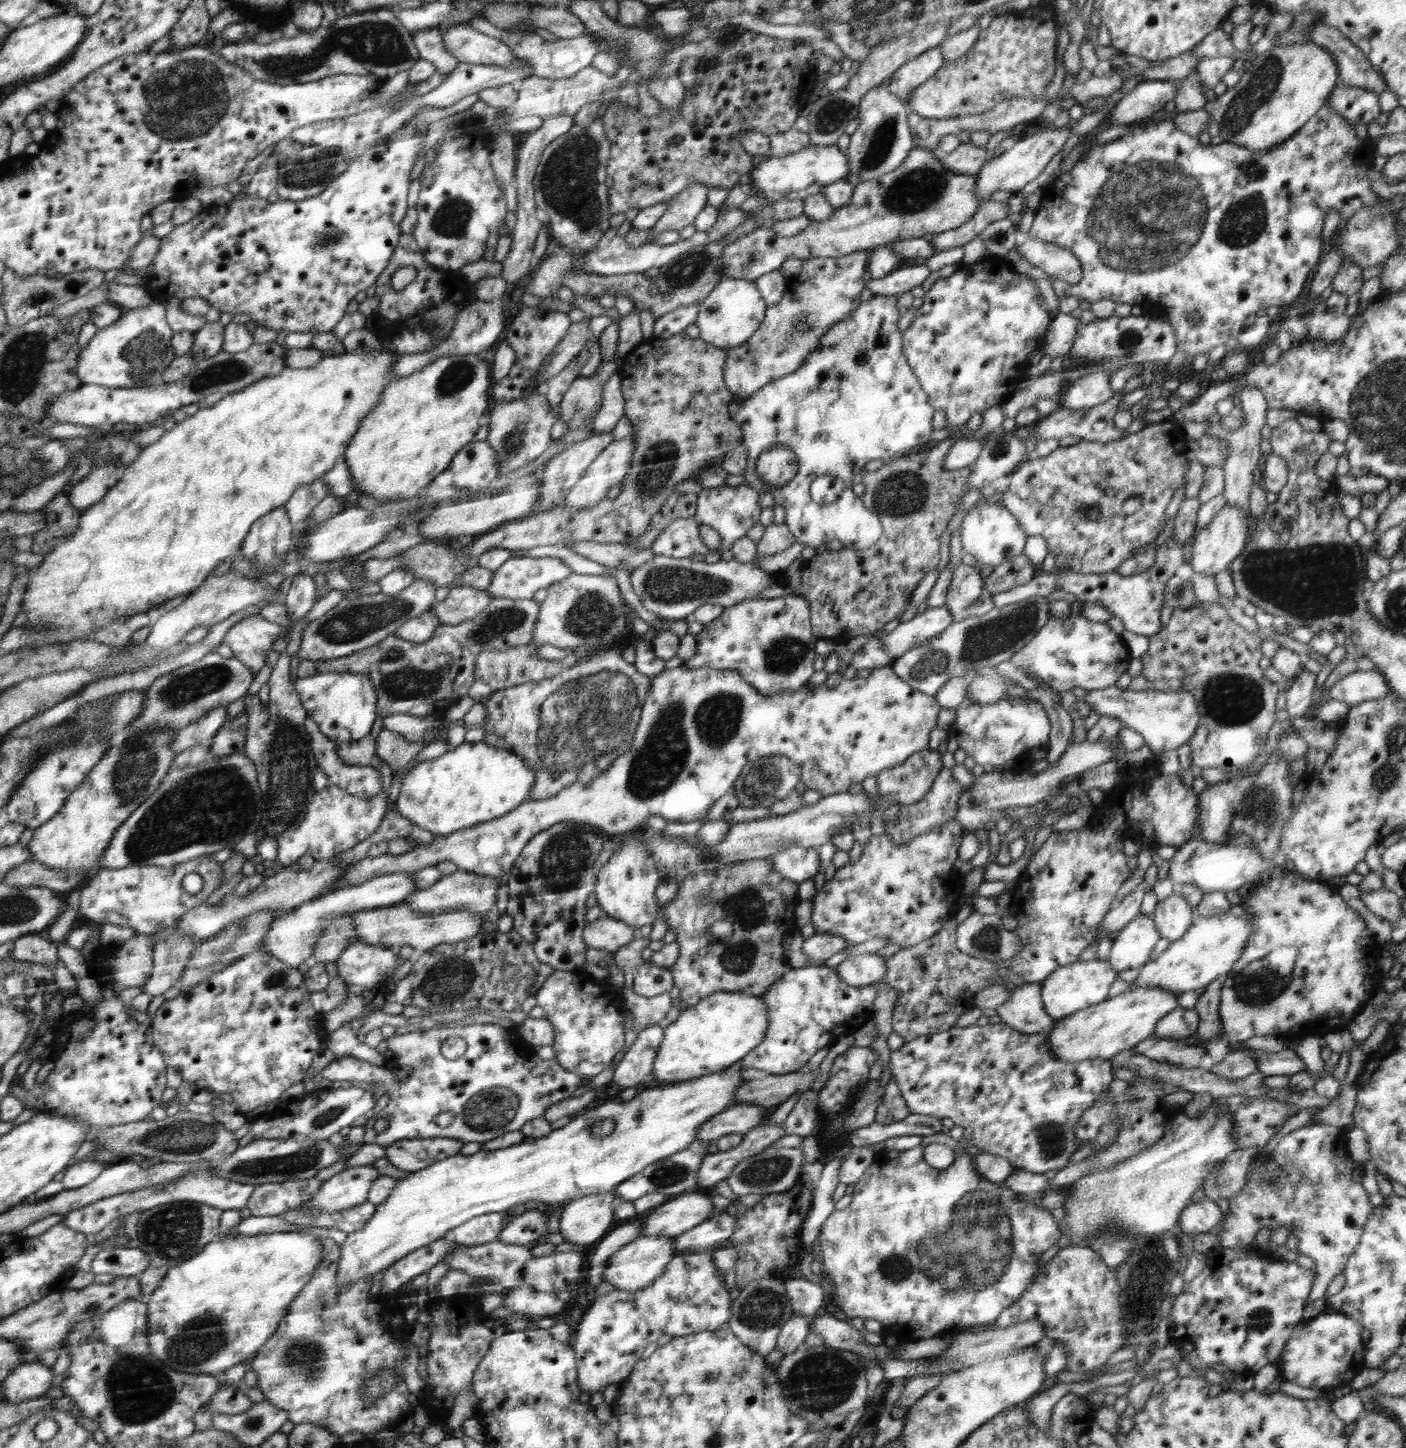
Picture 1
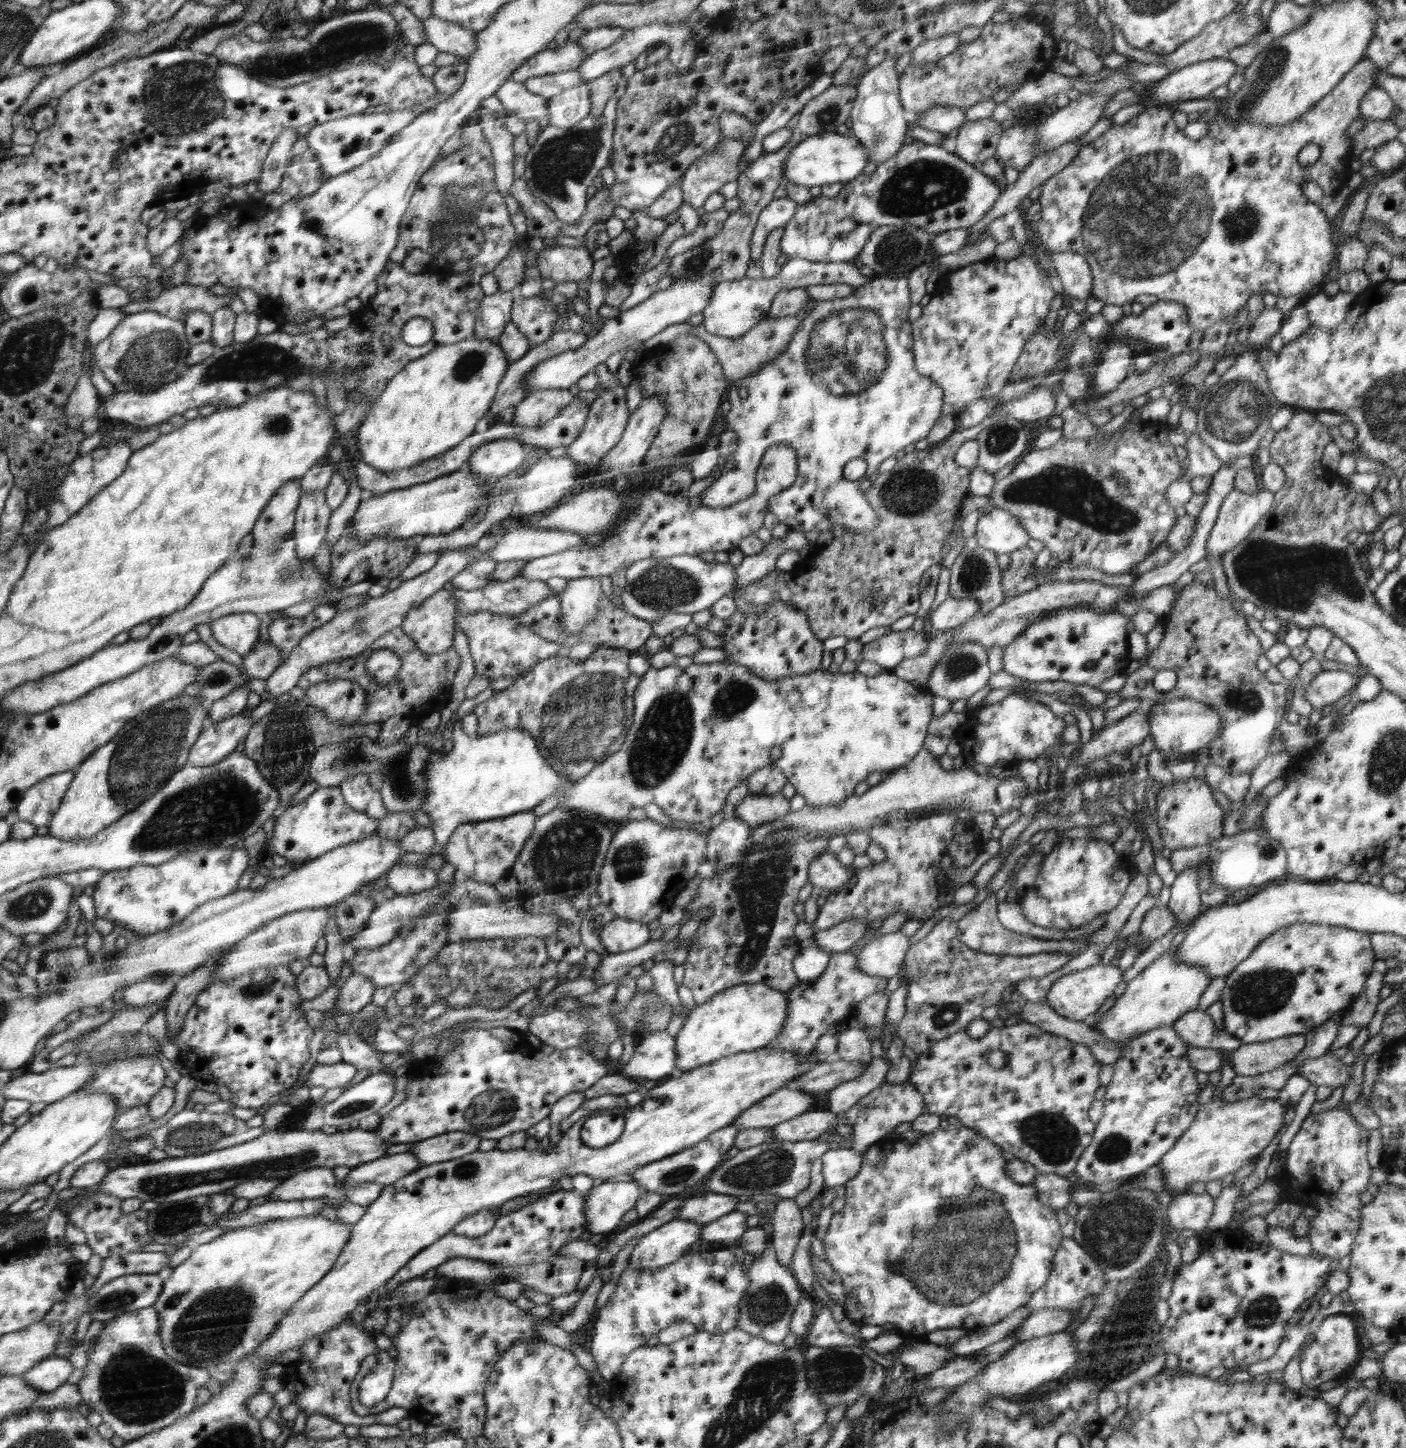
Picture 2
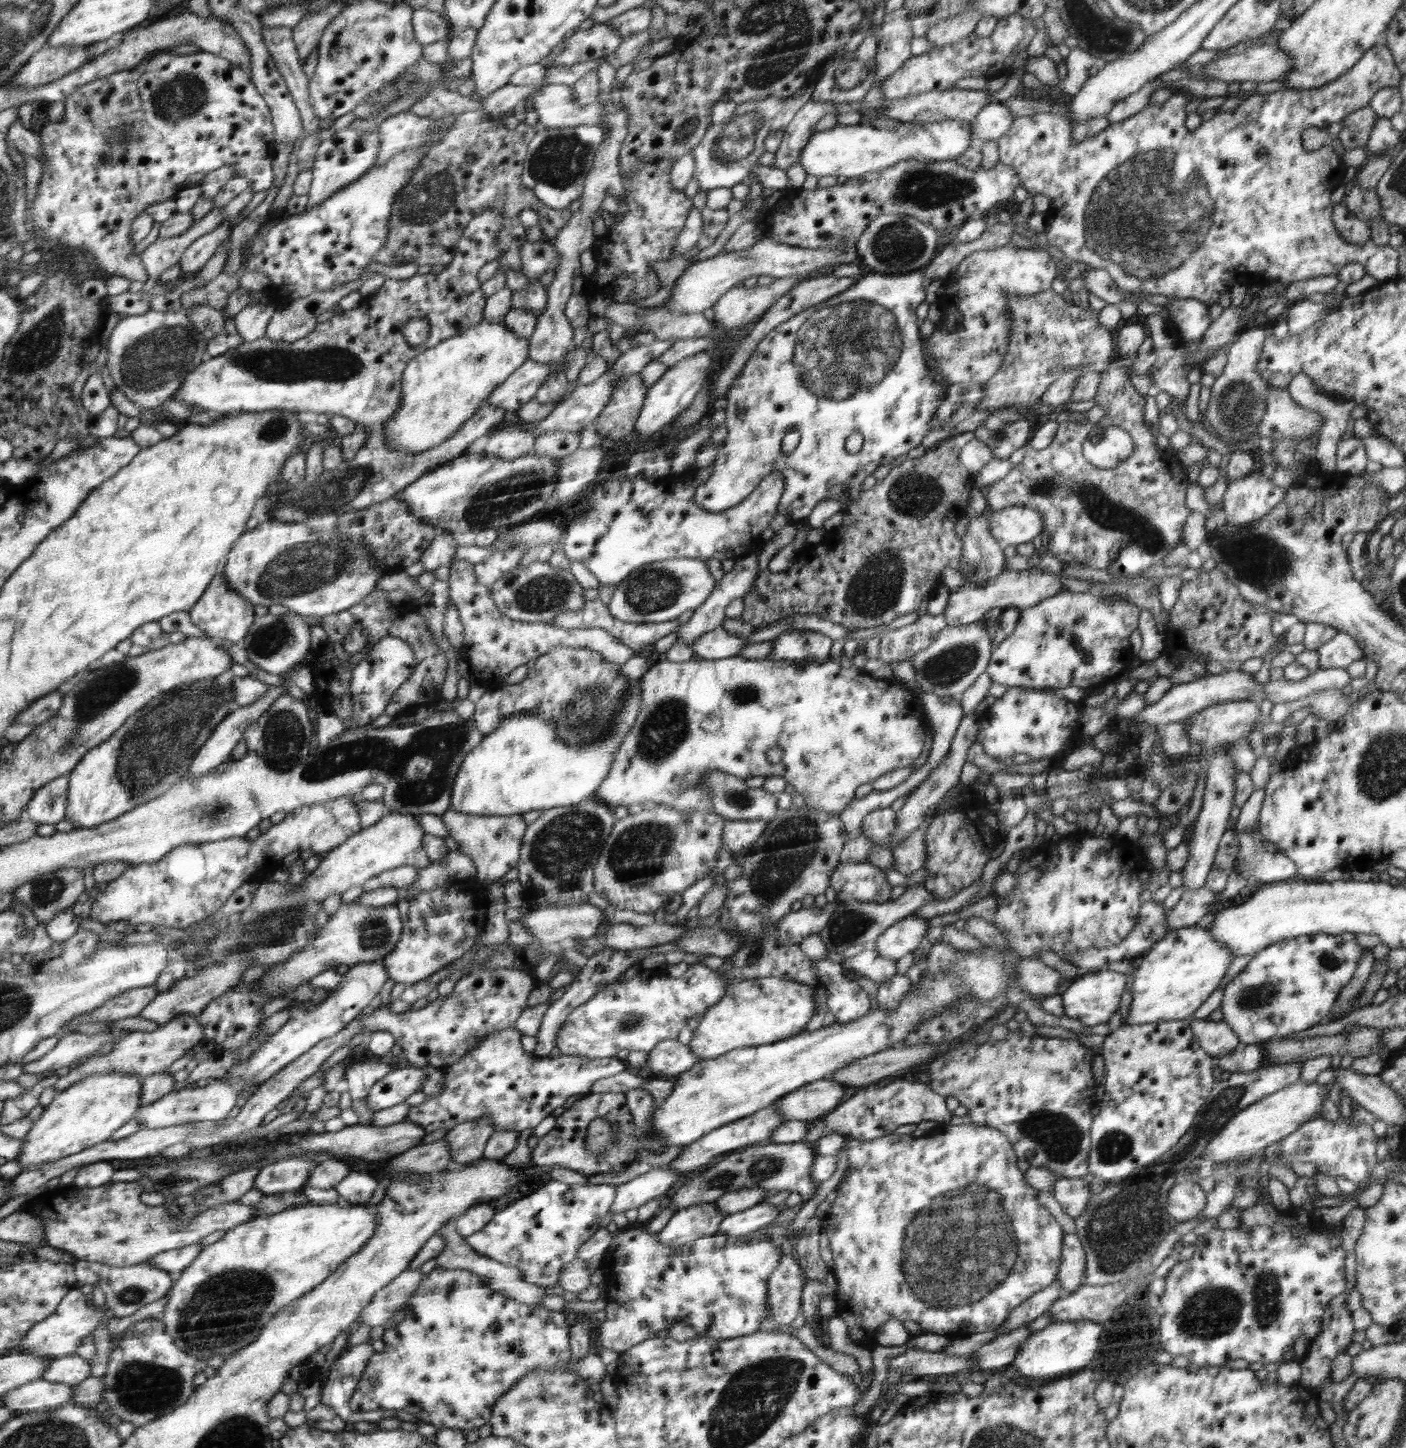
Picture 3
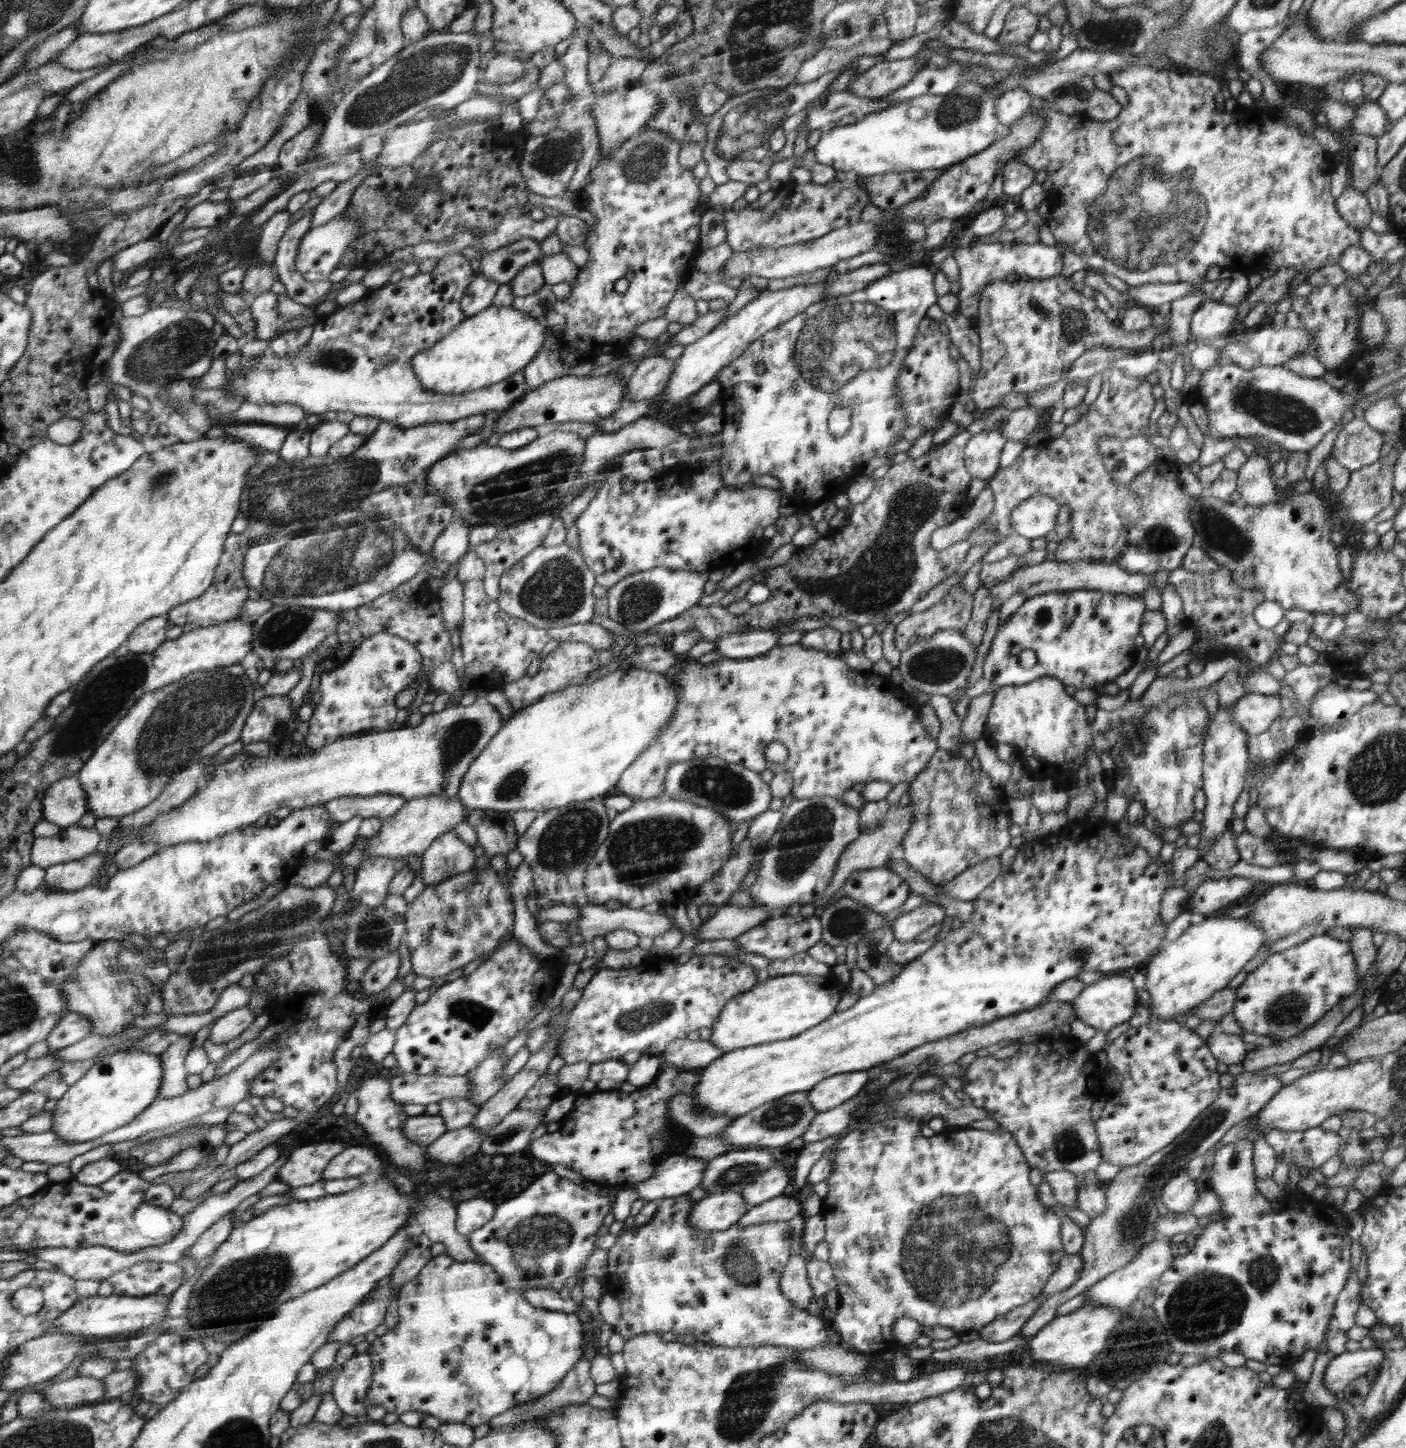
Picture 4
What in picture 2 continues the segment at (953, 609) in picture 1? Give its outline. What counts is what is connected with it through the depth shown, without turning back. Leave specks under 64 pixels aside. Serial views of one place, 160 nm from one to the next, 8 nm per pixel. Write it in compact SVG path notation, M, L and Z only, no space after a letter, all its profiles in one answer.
M982 547L976 548L972 552L964 549L951 568L949 594L958 600L963 598L977 600L982 606L980 610L984 614L988 614L990 610L1000 606L1006 599L1006 593L1001 587L1002 573L997 563L996 553Z

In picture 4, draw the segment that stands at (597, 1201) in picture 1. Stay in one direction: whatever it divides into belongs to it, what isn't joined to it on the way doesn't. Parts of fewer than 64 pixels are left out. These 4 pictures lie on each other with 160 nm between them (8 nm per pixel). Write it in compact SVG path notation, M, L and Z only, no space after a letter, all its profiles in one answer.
M672 1155L661 1161L648 1180L638 1183L633 1189L644 1202L686 1195L699 1186L707 1160Z

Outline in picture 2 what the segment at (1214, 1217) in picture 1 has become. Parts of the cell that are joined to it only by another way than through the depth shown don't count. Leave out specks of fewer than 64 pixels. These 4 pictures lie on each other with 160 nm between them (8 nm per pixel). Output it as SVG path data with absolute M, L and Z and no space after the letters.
M1188 1190L1180 1196L1174 1197L1170 1206L1165 1208L1165 1217L1168 1224L1177 1231L1203 1230L1207 1228L1214 1207L1215 1200L1207 1192L1195 1194Z

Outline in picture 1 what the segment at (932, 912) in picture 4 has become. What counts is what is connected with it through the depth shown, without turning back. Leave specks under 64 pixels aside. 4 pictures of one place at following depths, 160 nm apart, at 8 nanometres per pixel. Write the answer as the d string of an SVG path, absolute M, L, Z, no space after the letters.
M864 954L844 960L836 967L842 982L856 987L870 985L886 976L886 959L875 954Z

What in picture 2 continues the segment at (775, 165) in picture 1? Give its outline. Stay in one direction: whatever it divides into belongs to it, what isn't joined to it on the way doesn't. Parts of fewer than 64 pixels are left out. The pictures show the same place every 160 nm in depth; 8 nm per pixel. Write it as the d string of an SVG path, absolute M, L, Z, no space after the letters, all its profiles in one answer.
M825 132L810 136L792 148L785 160L782 184L793 182L807 187L832 183L844 184L860 175L862 168L868 162L867 150L853 137L853 133L848 136Z

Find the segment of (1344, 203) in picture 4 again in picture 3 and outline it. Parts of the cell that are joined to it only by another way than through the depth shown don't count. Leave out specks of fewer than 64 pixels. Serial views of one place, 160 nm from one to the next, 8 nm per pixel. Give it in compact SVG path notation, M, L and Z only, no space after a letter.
M1338 203L1333 206L1331 220L1335 228L1346 242L1350 244L1364 244L1370 239L1371 227L1348 211L1348 206Z

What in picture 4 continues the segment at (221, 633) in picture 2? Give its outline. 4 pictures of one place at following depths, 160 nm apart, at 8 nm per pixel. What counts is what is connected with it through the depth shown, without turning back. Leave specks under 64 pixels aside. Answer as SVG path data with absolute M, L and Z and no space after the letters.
M229 532L225 540L224 554L220 559L220 566L217 568L216 578L212 586L208 588L204 595L197 599L190 600L184 604L179 604L168 613L170 625L183 626L190 624L193 627L216 626L240 617L240 612L244 608L244 602L248 598L248 590L244 586L245 558L250 550L250 536L243 533Z

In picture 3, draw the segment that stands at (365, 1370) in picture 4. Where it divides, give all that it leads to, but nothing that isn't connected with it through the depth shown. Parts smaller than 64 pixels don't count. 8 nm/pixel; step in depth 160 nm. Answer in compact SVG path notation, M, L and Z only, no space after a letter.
M367 1342L356 1344L355 1346L347 1345L332 1362L328 1370L329 1373L325 1380L325 1384L323 1384L324 1388L322 1390L322 1394L320 1394L320 1403L328 1407L332 1407L332 1409L334 1409L334 1413L336 1413L342 1421L347 1423L350 1428L355 1422L374 1422L377 1424L378 1421L384 1418L394 1418L394 1415L396 1414L396 1411L354 1413L350 1409L349 1403L351 1402L354 1390L356 1390L356 1386L358 1386L358 1380L360 1380L360 1376L364 1373L367 1361L371 1356L374 1356L374 1353L375 1351L372 1349L372 1345L369 1345Z

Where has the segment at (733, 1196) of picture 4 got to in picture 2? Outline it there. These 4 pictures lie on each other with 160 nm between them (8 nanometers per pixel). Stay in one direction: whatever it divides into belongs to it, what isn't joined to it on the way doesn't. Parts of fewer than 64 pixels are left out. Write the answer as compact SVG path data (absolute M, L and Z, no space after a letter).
M676 1217L657 1230L646 1233L630 1254L629 1268L640 1268L647 1275L652 1270L673 1263L699 1241L703 1226Z

